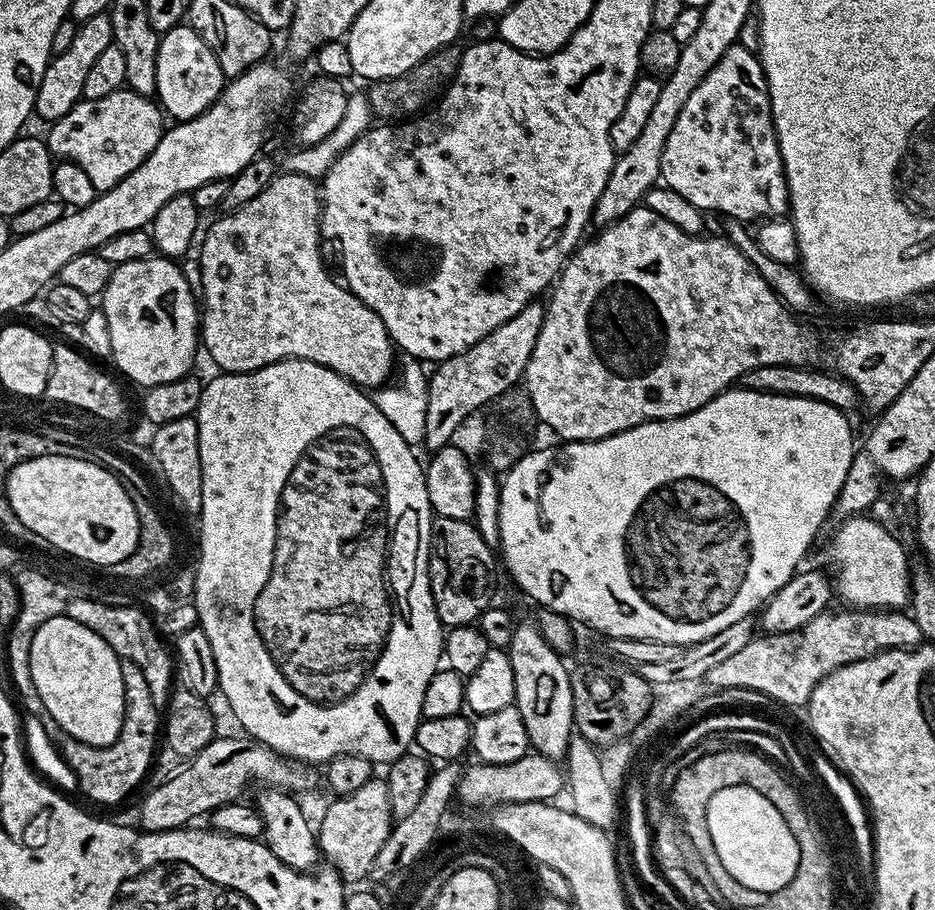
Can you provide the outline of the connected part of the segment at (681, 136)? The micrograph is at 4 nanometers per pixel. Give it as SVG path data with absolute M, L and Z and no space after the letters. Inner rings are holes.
M740 42L732 44L730 50L726 50L726 54L722 54L720 61L714 66L714 70L710 70L710 74L706 74L706 78L702 78L702 82L698 82L698 90L694 90L694 94L690 94L690 98L686 98L686 106L682 106L682 114L678 114L678 122L674 122L674 130L670 130L670 138L666 138L666 146L662 150L660 175L667 187L672 188L682 198L686 198L687 202L692 203L694 207L705 213L721 212L724 218L735 218L741 222L749 222L748 220L760 222L765 218L783 217L789 211L788 183L776 137L776 127L772 121L772 107L768 97L768 79L764 76L764 68L760 65L759 55L753 49L751 52L750 49L743 48L742 45L743 43Z

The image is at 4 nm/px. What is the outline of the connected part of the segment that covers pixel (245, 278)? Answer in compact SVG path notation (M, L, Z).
M284 172L273 178L266 186L266 190L258 194L258 198L246 202L246 206L242 206L237 212L221 215L221 220L216 220L209 226L208 233L204 236L204 245L198 251L204 292L202 295L202 348L203 351L204 348L208 351L209 358L220 367L217 369L224 372L253 372L279 360L309 360L334 370L365 390L375 390L389 383L388 375L392 372L392 376L394 372L394 362L392 366L394 345L392 339L388 337L382 318L378 318L378 314L374 314L374 310L370 310L370 306L363 304L339 279L336 281L328 273L328 268L320 257L320 244L322 245L320 205L317 181L311 180L308 176L299 176L297 172Z

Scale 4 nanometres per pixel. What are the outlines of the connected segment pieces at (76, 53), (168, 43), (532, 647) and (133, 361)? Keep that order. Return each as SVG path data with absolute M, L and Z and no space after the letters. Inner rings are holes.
M107 12L94 14L94 18L86 18L86 22L76 25L76 33L69 48L64 53L53 56L42 74L34 109L37 117L40 115L45 122L51 122L62 118L62 114L70 114L70 110L82 98L82 85L90 75L94 62L101 56L102 50L106 50L106 46L113 44L113 34L114 26Z
M181 26L161 35L155 99L173 121L193 120L195 116L201 116L219 98L225 83L218 58L194 29Z
M532 624L513 627L510 655L516 687L514 703L522 714L528 743L539 755L559 761L567 753L574 735L570 671L563 664L562 656L547 644L540 629Z
M153 254L144 260L117 264L110 274L110 282L104 287L103 300L102 310L106 314L112 347L110 360L120 367L122 375L150 389L155 384L174 382L193 371L196 348L198 352L198 300L192 295L179 263Z

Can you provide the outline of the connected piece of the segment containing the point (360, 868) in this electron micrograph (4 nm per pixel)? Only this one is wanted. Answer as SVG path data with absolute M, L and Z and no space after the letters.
M379 778L367 780L358 790L336 798L330 803L316 830L321 855L330 860L345 882L358 882L372 872L378 850L392 829L392 811L389 809L387 783Z

